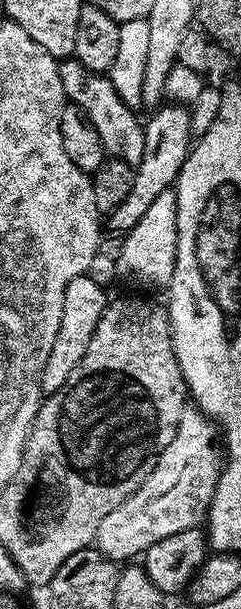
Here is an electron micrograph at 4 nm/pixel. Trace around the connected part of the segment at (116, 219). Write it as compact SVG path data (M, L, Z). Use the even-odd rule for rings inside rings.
M163 104L150 111L151 119L146 119L143 127L145 136L145 152L141 156L141 164L135 167L133 188L117 208L106 215L105 222L112 226L112 231L128 232L140 223L141 216L148 211L153 200L161 192L174 187L179 181L179 173L185 164L188 153L193 145L190 120L191 111L186 105Z

